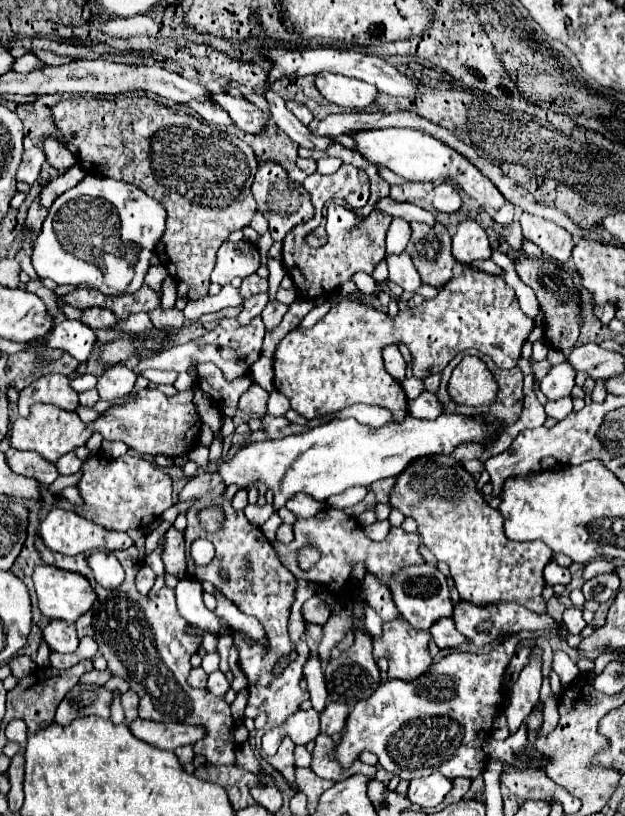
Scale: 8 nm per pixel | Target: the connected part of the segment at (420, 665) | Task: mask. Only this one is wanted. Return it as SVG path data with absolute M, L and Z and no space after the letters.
M358 618L356 620L356 626L362 628L370 638L372 638L372 650L374 650L374 658L380 660L380 658L386 658L388 660L388 672L386 676L388 678L400 678L400 680L414 680L418 678L420 674L424 674L428 670L428 666L432 664L432 656L428 652L428 642L432 640L432 634L428 630L416 630L412 628L404 618L396 618L392 622L384 622L382 624L382 636L380 638L374 638L366 626L364 626L364 620Z

